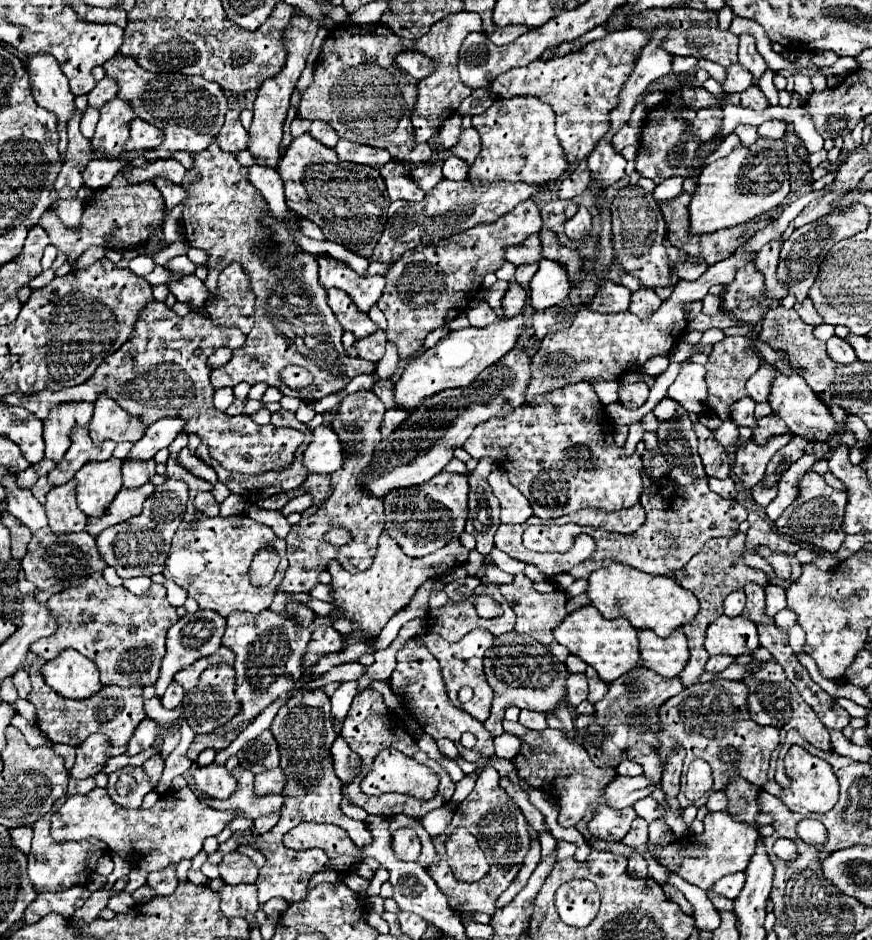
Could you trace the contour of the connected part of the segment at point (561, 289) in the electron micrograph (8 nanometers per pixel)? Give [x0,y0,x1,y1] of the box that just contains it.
[529,261,571,309]

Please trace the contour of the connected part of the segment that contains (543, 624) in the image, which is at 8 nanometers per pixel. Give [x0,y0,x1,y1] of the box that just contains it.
[501,573,569,663]

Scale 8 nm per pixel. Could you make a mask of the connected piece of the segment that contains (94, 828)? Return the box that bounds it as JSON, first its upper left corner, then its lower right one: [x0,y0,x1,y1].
[51,787,243,871]

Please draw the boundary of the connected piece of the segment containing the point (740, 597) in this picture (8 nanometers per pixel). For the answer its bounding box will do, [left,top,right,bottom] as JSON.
[725,591,745,617]

